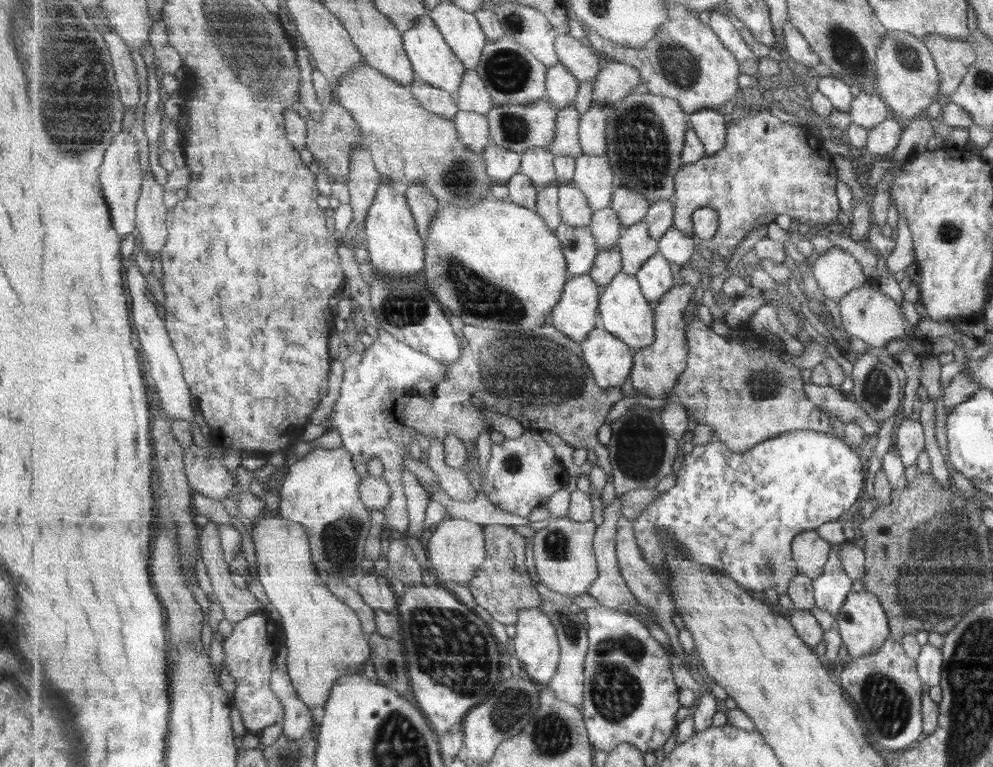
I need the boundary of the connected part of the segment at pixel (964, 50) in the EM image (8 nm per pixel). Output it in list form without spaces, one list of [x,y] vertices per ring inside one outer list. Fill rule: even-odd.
[[[933,34],[927,35],[922,43],[927,48],[927,54],[931,55],[940,76],[940,90],[933,101],[938,102],[941,95],[950,96],[959,86],[968,66],[973,64],[977,56],[962,40],[951,41]]]

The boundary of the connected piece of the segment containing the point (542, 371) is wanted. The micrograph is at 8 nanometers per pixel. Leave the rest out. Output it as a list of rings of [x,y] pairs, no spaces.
[[[546,323],[545,326],[540,326],[535,330],[535,332],[504,331],[487,327],[479,328],[479,326],[465,326],[465,328],[463,328],[463,332],[465,332],[465,344],[463,344],[465,352],[463,352],[463,356],[460,356],[459,360],[456,363],[448,365],[448,371],[445,380],[436,384],[436,394],[433,401],[426,402],[416,399],[412,400],[410,411],[407,412],[409,425],[416,429],[420,434],[429,438],[429,440],[431,440],[431,438],[438,438],[443,444],[445,443],[445,439],[450,434],[456,434],[461,440],[463,440],[463,443],[465,443],[470,453],[471,450],[473,450],[473,447],[475,447],[475,440],[477,440],[477,438],[481,436],[481,432],[483,432],[485,428],[490,429],[488,420],[486,419],[486,416],[481,412],[479,406],[479,403],[484,402],[482,404],[484,408],[489,408],[493,412],[500,412],[501,414],[513,415],[517,420],[522,422],[522,425],[526,429],[532,428],[534,431],[540,431],[542,433],[549,429],[551,432],[555,432],[555,434],[561,436],[561,438],[565,440],[565,442],[567,442],[574,448],[584,448],[586,450],[594,451],[598,461],[596,464],[603,467],[603,470],[607,472],[609,481],[614,480],[608,445],[603,445],[601,444],[601,442],[599,442],[599,438],[597,438],[597,432],[599,432],[599,428],[601,428],[601,426],[606,423],[606,420],[608,420],[608,416],[609,413],[612,412],[613,405],[616,405],[617,402],[619,402],[621,398],[623,398],[623,388],[621,388],[621,386],[618,386],[605,389],[598,385],[598,382],[596,381],[596,378],[593,374],[593,371],[590,369],[588,362],[585,362],[584,350],[581,348],[581,345],[577,341],[574,341],[571,337],[568,337],[564,332],[561,332],[555,325],[551,323]]]

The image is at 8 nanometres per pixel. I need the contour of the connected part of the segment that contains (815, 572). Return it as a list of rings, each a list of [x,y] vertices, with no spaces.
[[[816,530],[804,531],[795,537],[792,553],[799,567],[799,574],[814,582],[821,576],[821,566],[829,557],[829,543]]]

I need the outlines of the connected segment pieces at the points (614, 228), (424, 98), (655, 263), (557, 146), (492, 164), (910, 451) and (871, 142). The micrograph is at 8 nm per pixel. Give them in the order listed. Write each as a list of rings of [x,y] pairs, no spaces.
[[[613,207],[594,211],[590,225],[600,251],[618,247],[623,226]]]
[[[419,75],[412,82],[409,89],[414,94],[414,98],[429,112],[439,114],[443,118],[450,121],[455,120],[455,115],[460,112],[460,106],[456,100],[456,96],[447,90],[431,86],[426,83]]]
[[[660,252],[645,262],[636,277],[649,301],[659,302],[674,287],[671,263]]]
[[[574,105],[557,112],[556,140],[549,150],[555,155],[567,155],[577,158],[584,154],[580,143],[581,114]]]
[[[491,142],[483,156],[488,164],[488,173],[496,183],[507,184],[513,176],[522,172],[522,154],[514,150]]]
[[[903,418],[895,428],[895,443],[892,450],[901,460],[903,467],[916,465],[919,452],[924,451],[924,438],[918,420]]]
[[[890,116],[881,122],[880,125],[867,129],[864,148],[871,154],[889,156],[899,142],[901,131],[901,122]]]

